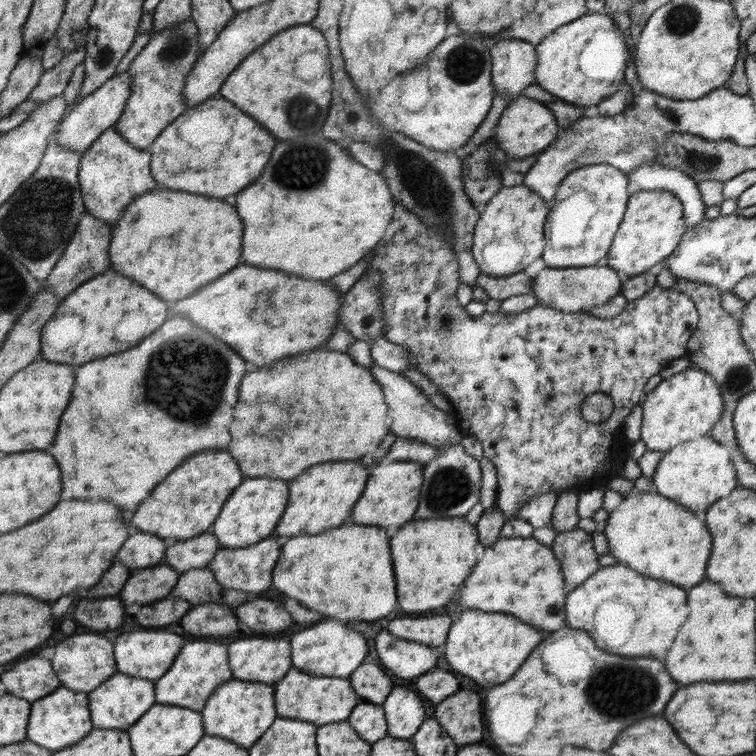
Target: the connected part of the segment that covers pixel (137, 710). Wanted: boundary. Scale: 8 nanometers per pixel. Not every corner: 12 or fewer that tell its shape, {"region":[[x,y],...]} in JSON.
{"region":[[117,671],[89,693],[94,727],[127,728],[157,703],[156,682]]}

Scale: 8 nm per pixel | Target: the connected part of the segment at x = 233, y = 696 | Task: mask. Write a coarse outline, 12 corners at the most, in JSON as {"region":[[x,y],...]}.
{"region":[[226,682],[205,732],[251,748],[279,716],[275,686]]}

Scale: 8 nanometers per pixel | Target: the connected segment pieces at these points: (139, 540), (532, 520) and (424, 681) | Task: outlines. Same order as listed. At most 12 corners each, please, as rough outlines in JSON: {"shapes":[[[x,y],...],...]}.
{"shapes":[[[139,532],[121,548],[132,571],[164,563],[161,538]],[[556,492],[529,496],[516,516],[551,528]],[[428,670],[415,690],[436,705],[461,688],[451,672]]]}

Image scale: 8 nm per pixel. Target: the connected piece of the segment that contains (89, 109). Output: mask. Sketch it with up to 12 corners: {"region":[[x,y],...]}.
{"region":[[131,70],[71,108],[56,140],[83,154],[116,126],[131,97]]}

